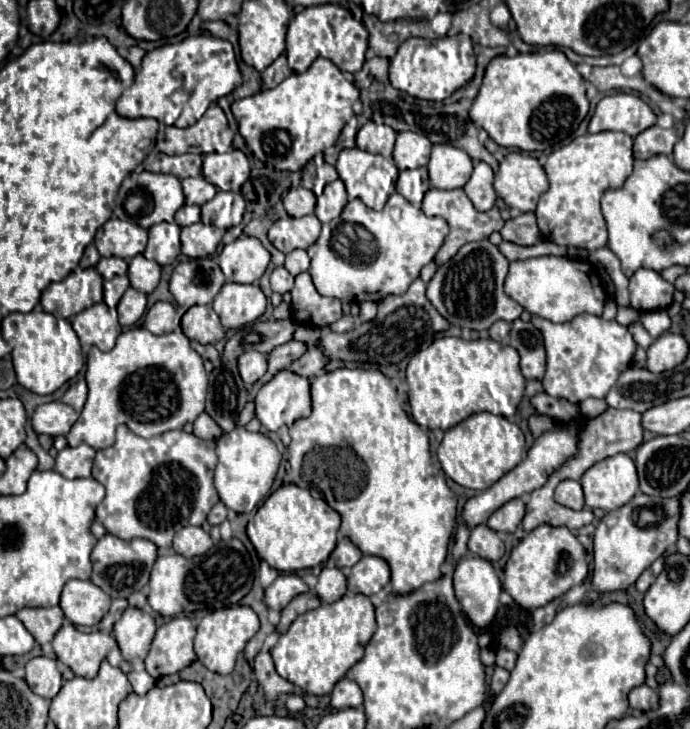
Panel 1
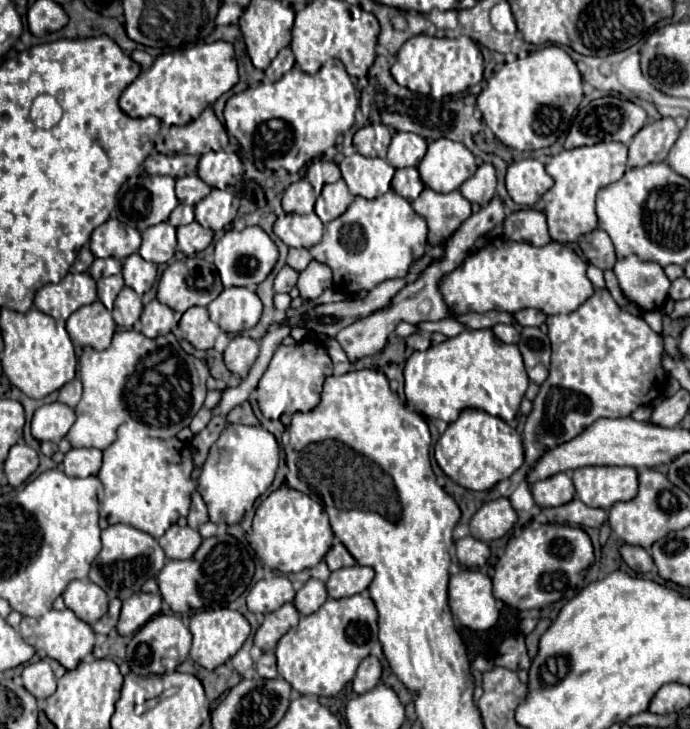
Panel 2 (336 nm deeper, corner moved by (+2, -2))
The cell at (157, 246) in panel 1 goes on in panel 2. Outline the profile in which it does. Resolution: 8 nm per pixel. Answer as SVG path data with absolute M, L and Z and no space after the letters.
M162 222L160 226L150 226L142 232L142 246L138 254L154 264L168 262L176 252L176 228L172 228L168 222Z

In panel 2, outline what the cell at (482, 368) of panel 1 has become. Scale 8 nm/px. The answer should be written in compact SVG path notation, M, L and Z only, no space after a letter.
M490 328L464 330L454 338L432 344L424 352L422 374L412 374L408 380L412 380L412 388L406 388L406 400L414 410L448 424L454 422L464 408L484 410L504 422L514 420L530 382L518 346L500 342Z

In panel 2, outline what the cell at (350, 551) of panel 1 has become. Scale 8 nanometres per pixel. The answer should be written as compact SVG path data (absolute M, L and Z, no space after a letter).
M334 538L334 544L326 554L326 564L330 570L338 570L344 566L354 566L356 560L350 556L350 552L344 548L344 544L338 538Z

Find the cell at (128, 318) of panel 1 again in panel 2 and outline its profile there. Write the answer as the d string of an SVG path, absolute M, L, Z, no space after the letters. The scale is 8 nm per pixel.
M124 286L124 290L118 294L118 298L114 302L112 311L114 322L120 328L132 328L132 324L140 318L140 314L142 314L140 296L132 288Z

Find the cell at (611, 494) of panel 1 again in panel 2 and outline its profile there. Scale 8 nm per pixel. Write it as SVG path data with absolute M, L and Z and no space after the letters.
M630 466L576 468L572 482L586 506L604 510L616 502L632 500L638 492L638 472Z

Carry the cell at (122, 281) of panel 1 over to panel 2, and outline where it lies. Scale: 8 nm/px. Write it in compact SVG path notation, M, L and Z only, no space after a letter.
M114 274L114 276L100 278L100 280L98 280L98 298L102 300L102 304L104 304L108 310L113 310L114 300L116 300L116 296L120 294L122 288L124 288L122 274Z

